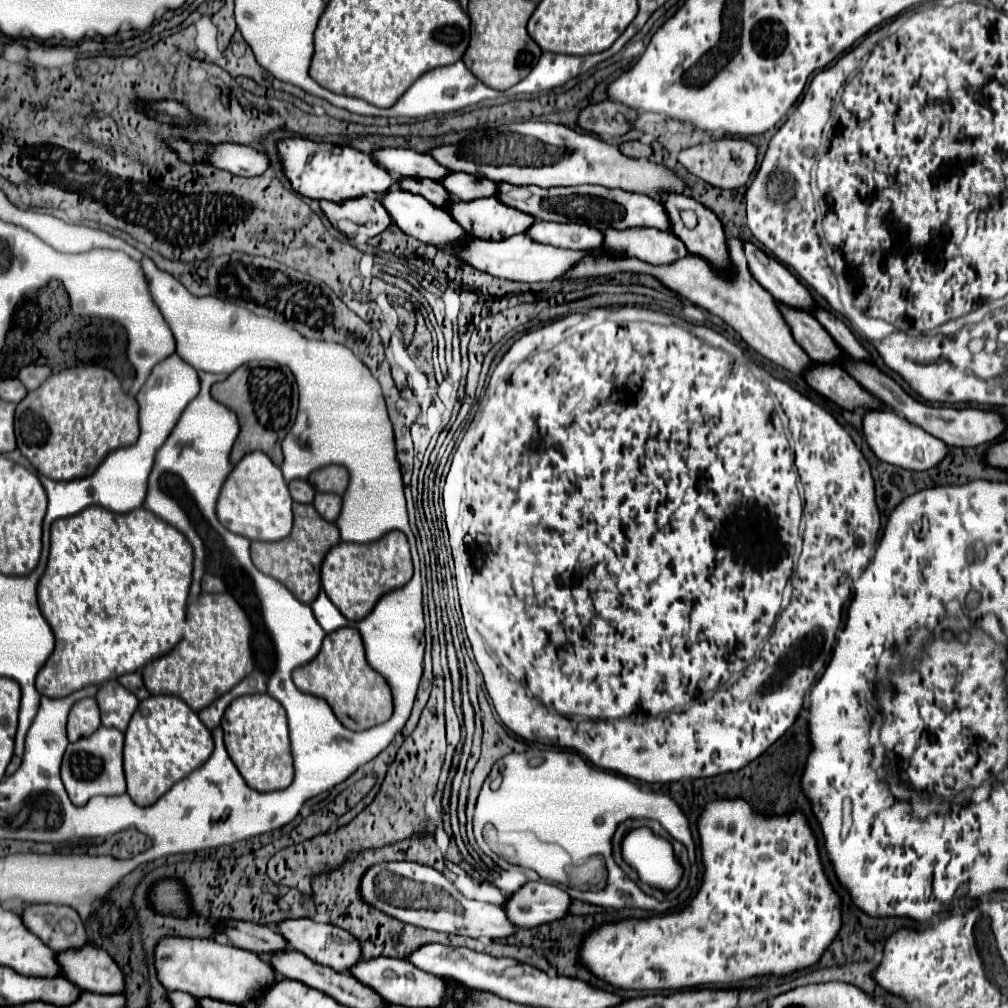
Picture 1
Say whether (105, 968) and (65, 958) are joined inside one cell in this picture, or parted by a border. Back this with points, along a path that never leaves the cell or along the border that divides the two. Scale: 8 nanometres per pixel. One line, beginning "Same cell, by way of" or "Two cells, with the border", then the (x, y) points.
Same cell, by way of (87, 964)

